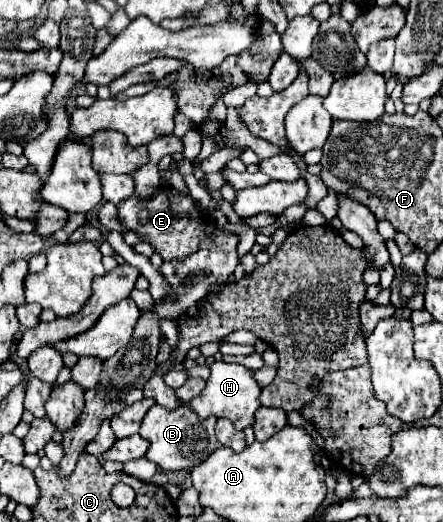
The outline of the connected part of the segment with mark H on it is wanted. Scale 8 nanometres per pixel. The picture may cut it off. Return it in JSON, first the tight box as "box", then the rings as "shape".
{"box":[188,361,262,429],"shape":[[[214,361],[210,369],[212,373],[206,381],[204,391],[198,397],[194,397],[194,401],[190,401],[188,405],[200,419],[206,419],[210,415],[228,417],[236,429],[250,427],[254,423],[254,413],[260,407],[260,393],[262,393],[262,387],[254,379],[254,371],[238,363],[226,363],[226,361]]]}

